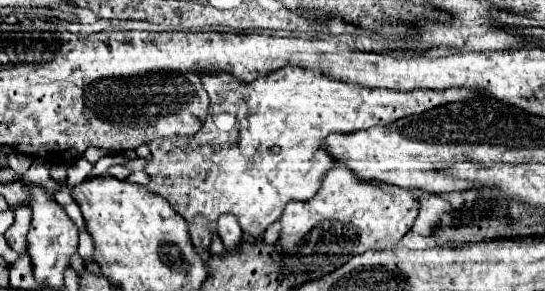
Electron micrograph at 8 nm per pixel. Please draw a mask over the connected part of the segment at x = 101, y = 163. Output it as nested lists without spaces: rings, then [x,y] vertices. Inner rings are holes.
[[[121,155],[102,157],[93,165],[93,168],[91,170],[91,175],[100,176],[106,173],[110,166],[123,165],[124,163],[125,163],[125,158]]]

